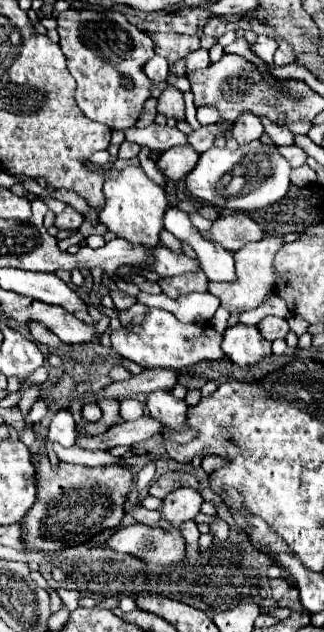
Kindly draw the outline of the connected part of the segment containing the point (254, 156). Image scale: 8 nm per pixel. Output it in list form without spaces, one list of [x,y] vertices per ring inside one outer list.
[[[260,139],[240,145],[236,151],[228,147],[210,147],[198,159],[198,165],[186,177],[186,189],[192,197],[198,197],[214,207],[230,211],[254,211],[270,207],[282,201],[292,185],[292,167],[278,153],[274,143],[266,145]]]

